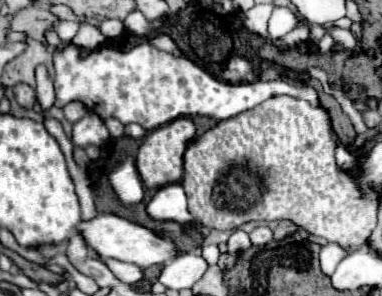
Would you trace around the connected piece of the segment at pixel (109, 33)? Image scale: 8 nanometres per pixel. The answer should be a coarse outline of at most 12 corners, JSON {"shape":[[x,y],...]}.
{"shape":[[116,19],[103,21],[101,30],[107,39],[124,32],[124,24]]}

